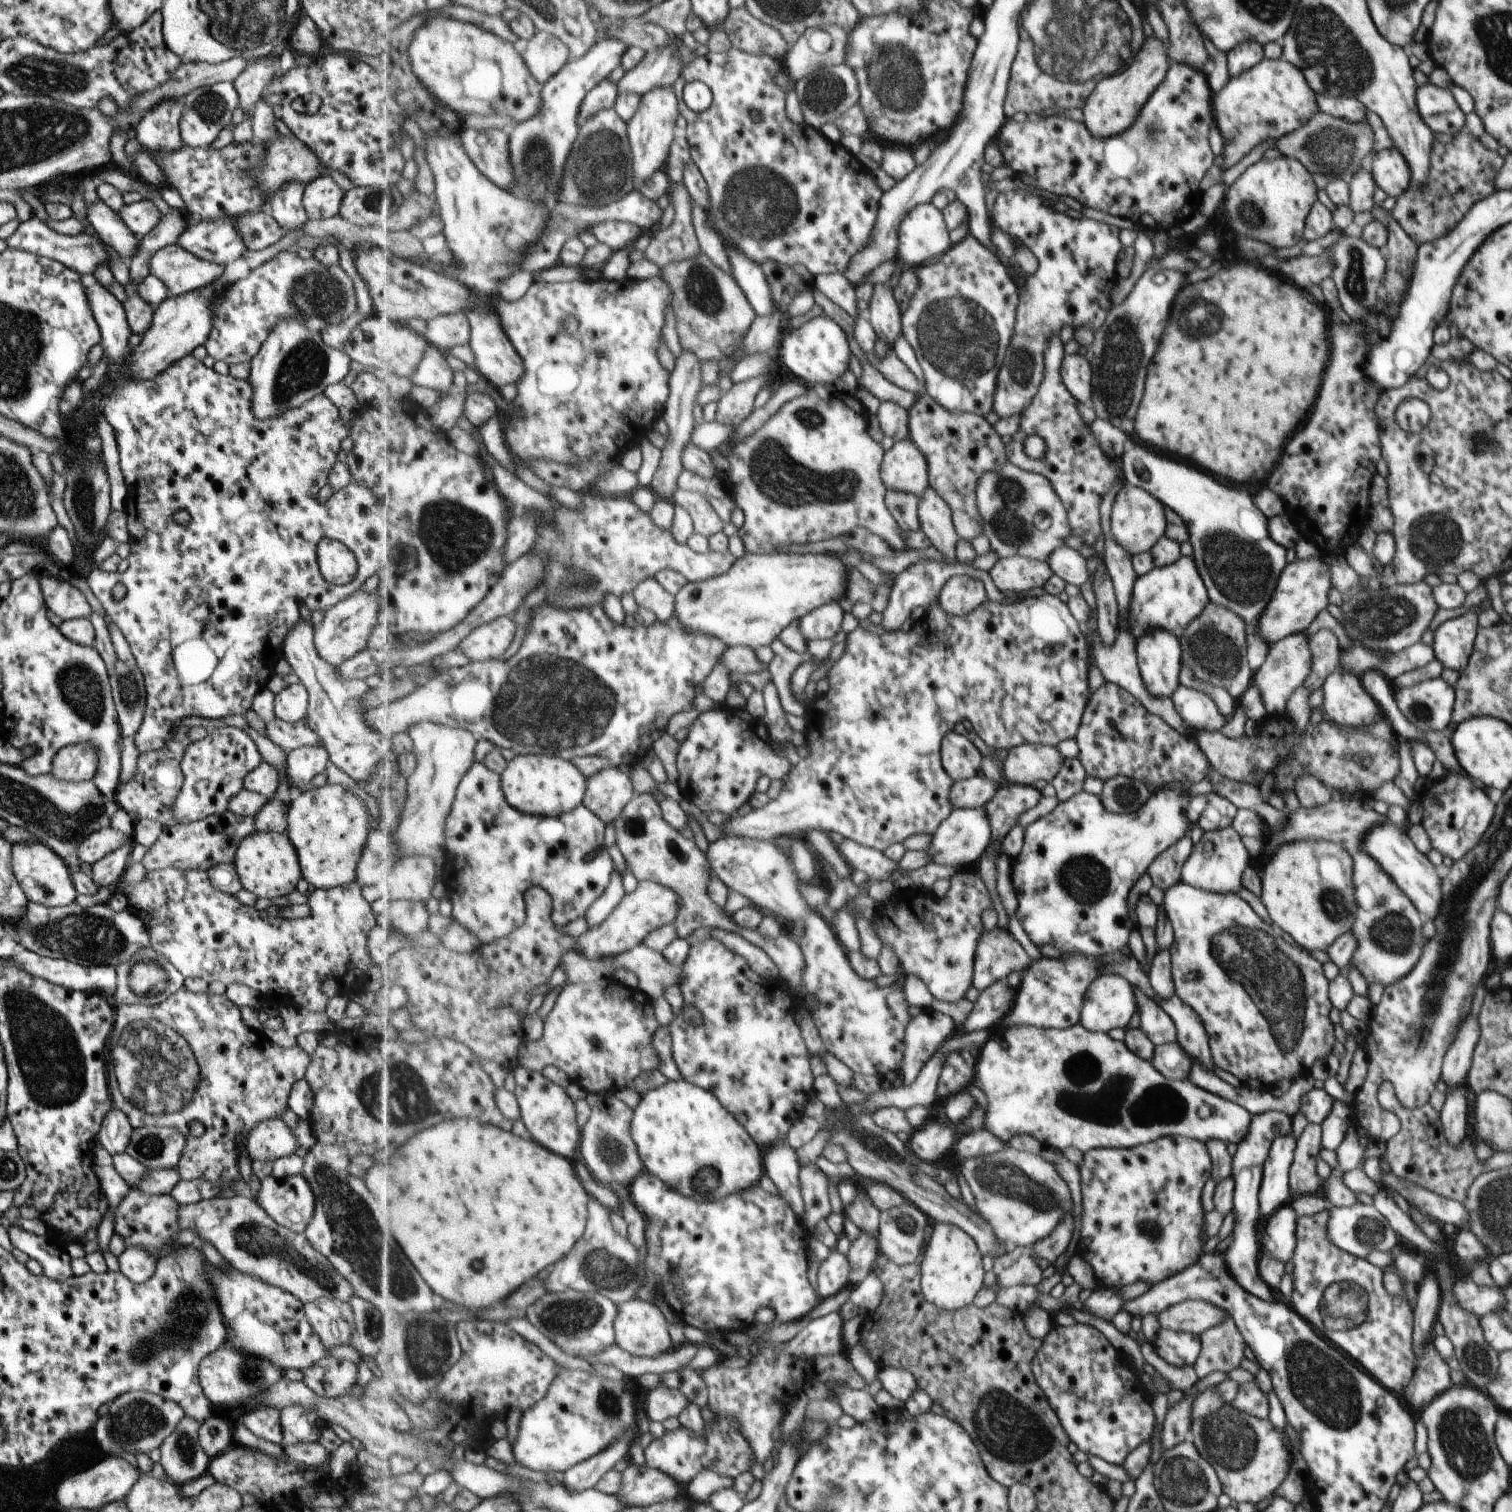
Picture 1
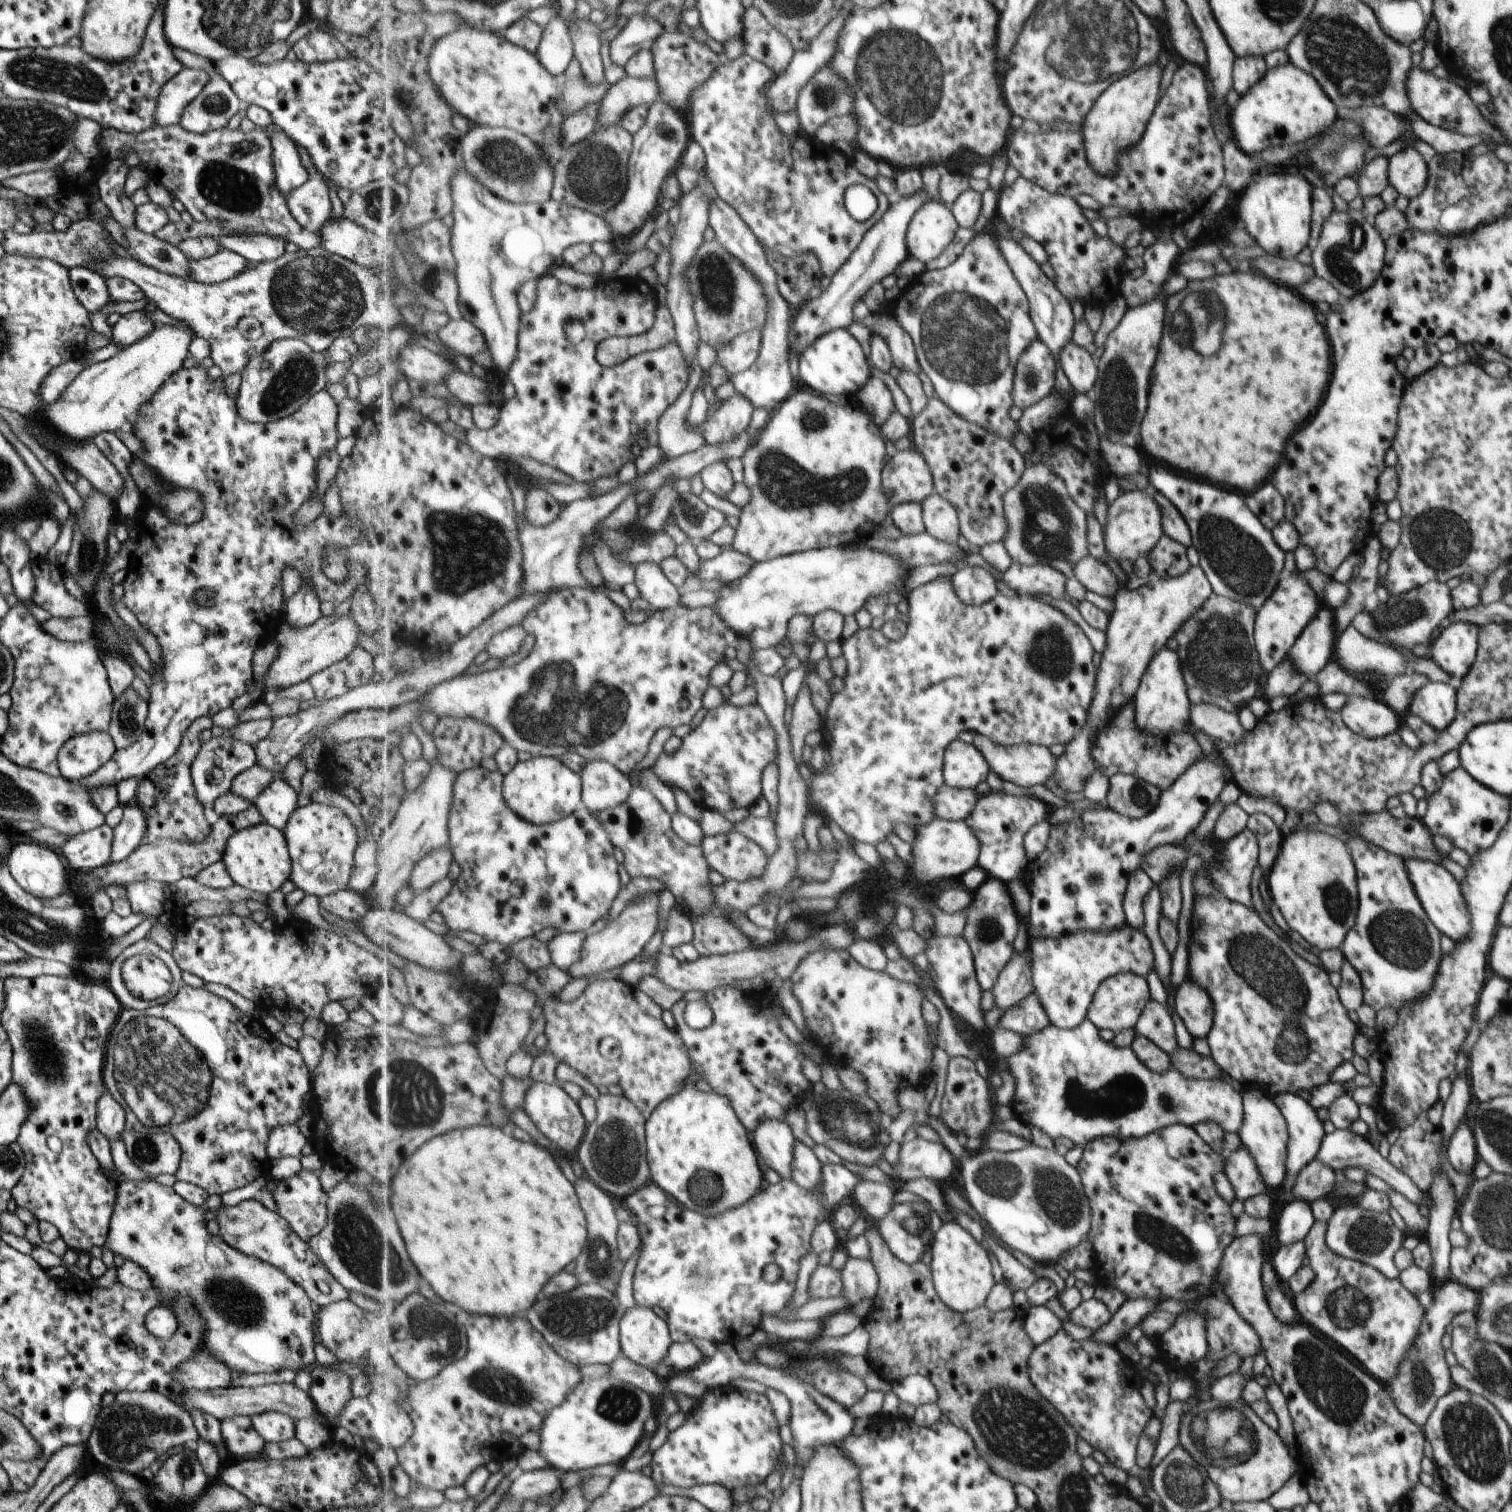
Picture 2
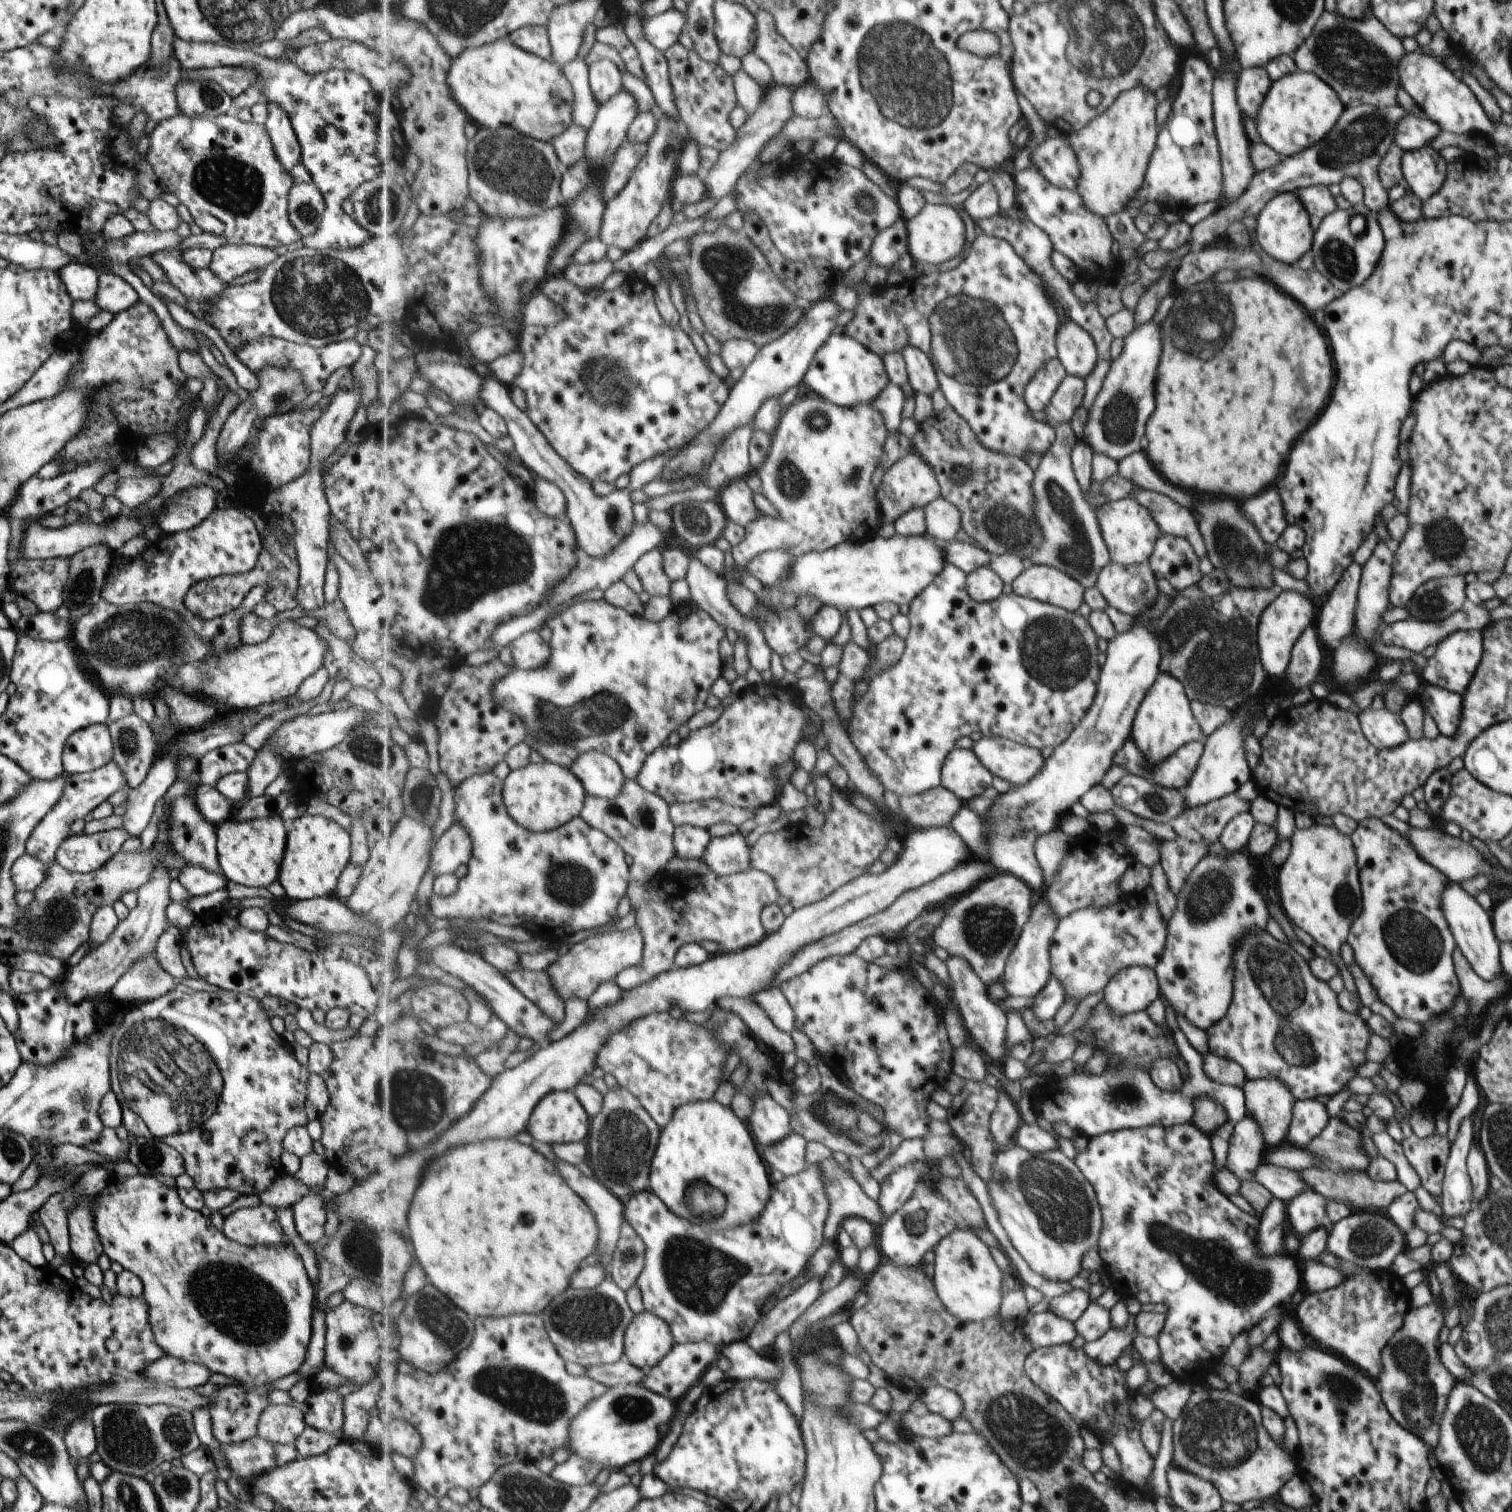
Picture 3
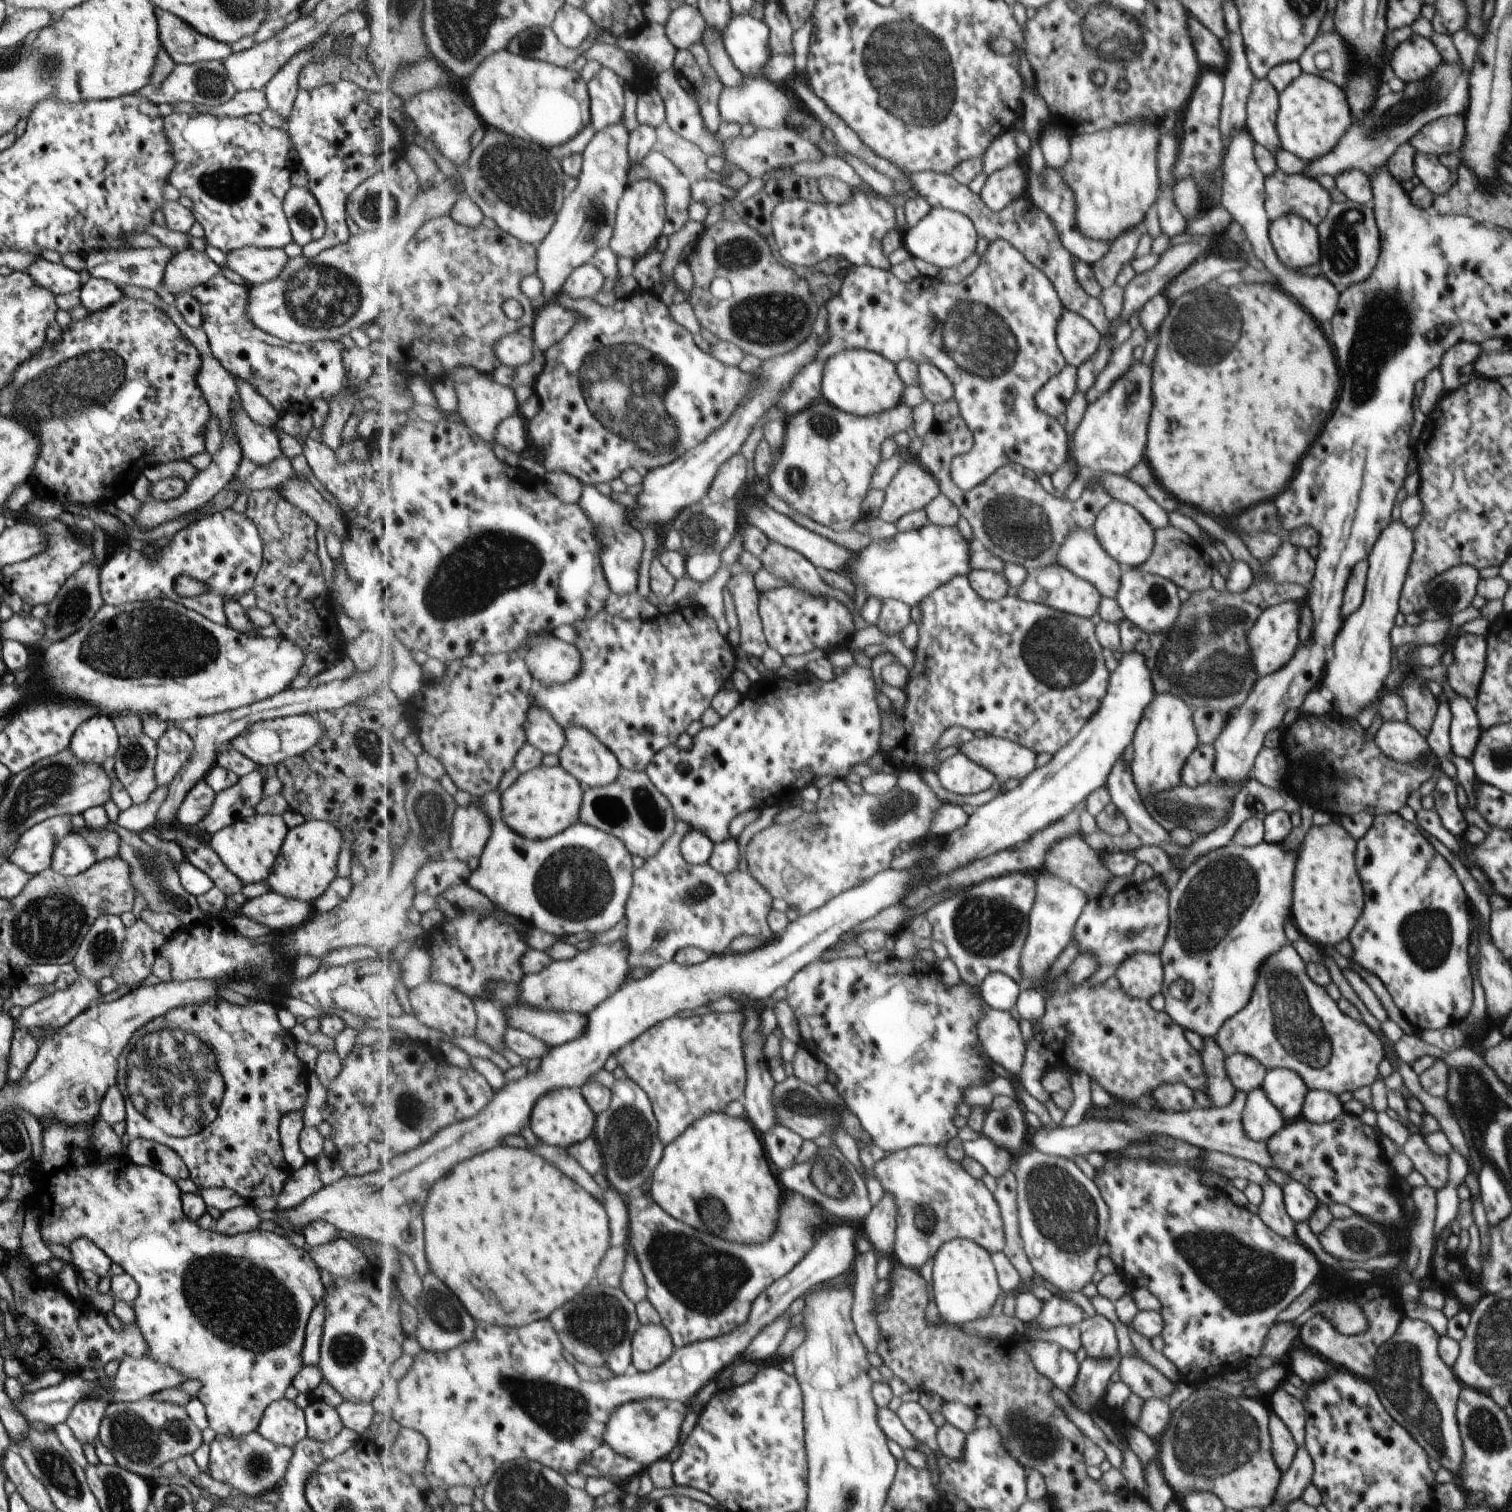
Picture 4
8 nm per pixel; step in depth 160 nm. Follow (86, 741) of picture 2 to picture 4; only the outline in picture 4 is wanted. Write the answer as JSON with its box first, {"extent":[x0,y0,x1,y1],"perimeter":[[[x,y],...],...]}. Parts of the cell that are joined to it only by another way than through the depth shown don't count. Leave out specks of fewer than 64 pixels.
{"extent":[67,713,118,765],"perimeter":[[[99,713],[73,731],[67,748],[78,761],[101,765],[117,750],[118,738],[114,724],[105,714]]]}

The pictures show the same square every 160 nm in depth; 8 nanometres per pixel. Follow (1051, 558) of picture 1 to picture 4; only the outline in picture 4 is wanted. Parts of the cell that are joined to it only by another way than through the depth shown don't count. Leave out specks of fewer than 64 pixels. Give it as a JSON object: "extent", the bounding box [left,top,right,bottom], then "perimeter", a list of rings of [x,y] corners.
{"extent":[1115,568,1182,633],"perimeter":[[[1124,568],[1115,600],[1125,619],[1138,626],[1143,633],[1167,631],[1180,615],[1182,602],[1177,597],[1177,586],[1159,575],[1150,575],[1137,568]]]}

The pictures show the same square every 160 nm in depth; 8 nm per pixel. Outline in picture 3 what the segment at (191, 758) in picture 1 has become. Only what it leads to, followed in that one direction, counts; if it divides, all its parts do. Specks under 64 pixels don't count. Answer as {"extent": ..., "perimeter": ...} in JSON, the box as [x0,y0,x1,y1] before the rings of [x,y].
{"extent":[199,743,256,786],"perimeter":[[[233,743],[206,752],[199,758],[199,784],[215,786],[216,780],[229,773],[245,773],[256,752],[245,743]]]}

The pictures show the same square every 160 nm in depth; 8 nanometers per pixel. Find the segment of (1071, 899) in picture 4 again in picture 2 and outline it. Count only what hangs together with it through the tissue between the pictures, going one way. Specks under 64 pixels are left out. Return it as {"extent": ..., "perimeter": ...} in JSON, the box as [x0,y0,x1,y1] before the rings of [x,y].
{"extent":[991,945,1035,1009],"perimeter":[[[1027,945],[1023,952],[1016,953],[1008,962],[991,990],[995,996],[995,1006],[1011,1009],[1035,993],[1032,960],[1032,950]]]}

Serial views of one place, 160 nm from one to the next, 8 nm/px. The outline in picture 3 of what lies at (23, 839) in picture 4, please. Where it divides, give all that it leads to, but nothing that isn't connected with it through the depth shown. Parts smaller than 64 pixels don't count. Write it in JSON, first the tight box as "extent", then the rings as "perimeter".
{"extent":[24,760,126,866],"perimeter":[[[112,760],[101,766],[101,768],[67,776],[61,798],[29,833],[24,844],[24,853],[40,860],[47,866],[50,865],[54,862],[54,854],[61,841],[72,834],[69,831],[69,825],[73,824],[75,820],[79,820],[79,818],[83,818],[85,814],[89,814],[108,796],[125,786],[126,782],[122,772]]]}

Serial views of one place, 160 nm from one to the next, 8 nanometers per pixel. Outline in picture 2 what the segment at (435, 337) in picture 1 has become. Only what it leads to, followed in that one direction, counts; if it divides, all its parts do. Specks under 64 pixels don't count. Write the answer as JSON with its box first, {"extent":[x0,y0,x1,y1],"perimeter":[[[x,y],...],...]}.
{"extent":[437,319,490,357],"perimeter":[[[467,319],[450,321],[437,334],[447,347],[451,350],[462,352],[468,357],[475,356],[479,352],[487,352],[490,348],[485,335]]]}

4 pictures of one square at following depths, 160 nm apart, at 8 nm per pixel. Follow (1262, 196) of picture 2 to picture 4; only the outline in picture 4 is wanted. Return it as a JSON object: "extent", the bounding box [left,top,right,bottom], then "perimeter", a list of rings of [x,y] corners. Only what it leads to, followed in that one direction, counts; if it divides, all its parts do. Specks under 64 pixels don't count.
{"extent":[1268,215,1320,272],"perimeter":[[[1285,215],[1270,221],[1268,237],[1277,258],[1288,268],[1298,272],[1299,268],[1313,266],[1320,261],[1320,238],[1308,219],[1299,215]]]}

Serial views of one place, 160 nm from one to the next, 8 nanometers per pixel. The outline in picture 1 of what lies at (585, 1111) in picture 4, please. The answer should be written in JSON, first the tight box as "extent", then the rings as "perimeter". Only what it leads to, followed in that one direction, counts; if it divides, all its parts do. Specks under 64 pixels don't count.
{"extent":[513,1065,582,1158],"perimeter":[[[521,1065],[513,1070],[517,1083],[514,1094],[521,1110],[521,1120],[531,1134],[531,1138],[546,1149],[553,1150],[555,1154],[561,1154],[565,1158],[575,1158],[575,1154],[580,1152],[579,1142],[582,1137],[576,1102],[571,1100],[565,1089],[545,1078],[541,1072],[532,1071]]]}

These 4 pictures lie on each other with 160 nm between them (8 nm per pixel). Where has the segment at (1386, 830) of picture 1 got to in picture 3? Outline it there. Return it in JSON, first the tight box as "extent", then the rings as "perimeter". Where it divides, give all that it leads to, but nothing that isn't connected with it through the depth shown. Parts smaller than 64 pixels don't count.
{"extent":[1441,883,1503,981],"perimeter":[[[1451,883],[1444,888],[1441,897],[1445,920],[1452,931],[1456,947],[1461,951],[1471,970],[1484,981],[1493,981],[1503,976],[1500,965],[1499,940],[1492,930],[1490,912],[1483,910],[1473,896],[1465,892],[1458,883]]]}

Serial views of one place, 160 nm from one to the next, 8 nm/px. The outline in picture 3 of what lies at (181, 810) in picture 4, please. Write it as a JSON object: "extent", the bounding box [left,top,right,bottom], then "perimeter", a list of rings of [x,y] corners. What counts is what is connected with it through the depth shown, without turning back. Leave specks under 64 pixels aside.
{"extent":[192,784,232,826],"perimeter":[[[197,784],[192,796],[199,814],[214,826],[232,817],[231,803],[215,787]]]}

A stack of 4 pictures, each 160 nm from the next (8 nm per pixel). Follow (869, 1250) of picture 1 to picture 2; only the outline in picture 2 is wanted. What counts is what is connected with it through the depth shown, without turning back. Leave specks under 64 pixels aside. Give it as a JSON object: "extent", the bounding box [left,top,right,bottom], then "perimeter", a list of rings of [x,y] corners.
{"extent":[842,1258,879,1306],"perimeter":[[[847,1258],[842,1269],[842,1296],[853,1306],[876,1297],[879,1277],[871,1260]]]}

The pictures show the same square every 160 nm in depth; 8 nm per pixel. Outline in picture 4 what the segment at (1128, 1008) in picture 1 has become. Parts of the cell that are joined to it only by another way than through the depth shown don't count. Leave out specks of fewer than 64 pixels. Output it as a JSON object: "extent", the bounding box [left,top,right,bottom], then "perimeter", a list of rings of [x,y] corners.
{"extent":[1114,953,1163,1000],"perimeter":[[[1157,953],[1133,954],[1115,969],[1114,976],[1128,998],[1147,1000],[1163,988],[1163,963]]]}

